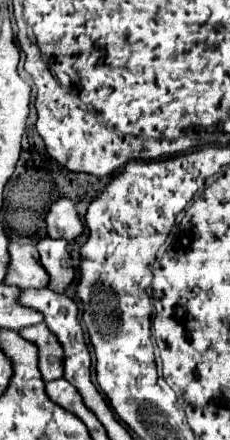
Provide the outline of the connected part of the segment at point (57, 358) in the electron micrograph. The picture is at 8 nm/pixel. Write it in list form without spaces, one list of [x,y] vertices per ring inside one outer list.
[[[36,324],[20,330],[20,336],[34,342],[40,350],[40,372],[44,380],[56,380],[64,376],[64,348],[46,324]]]

